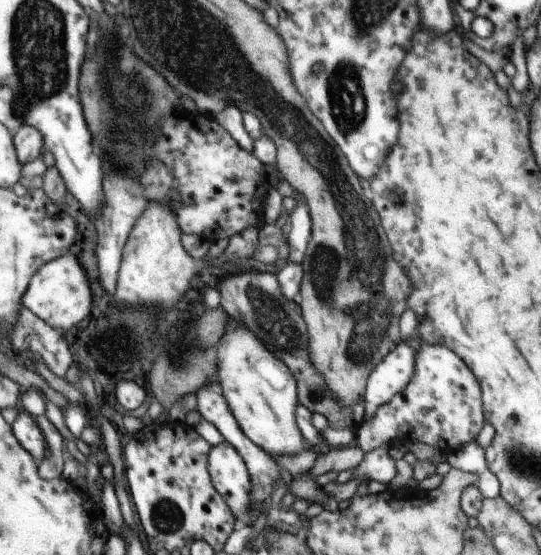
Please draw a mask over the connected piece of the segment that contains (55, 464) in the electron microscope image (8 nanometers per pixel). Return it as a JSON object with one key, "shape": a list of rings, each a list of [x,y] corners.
{"shape":[[[45,415],[36,417],[36,421],[44,431],[47,441],[47,453],[44,459],[38,462],[40,477],[45,480],[60,479],[68,456],[64,445],[66,441],[61,437],[59,429]]]}

